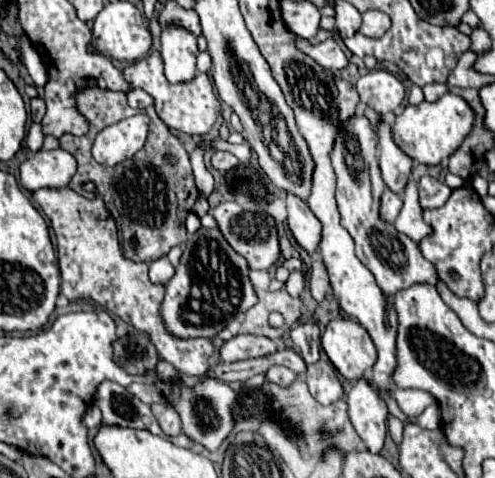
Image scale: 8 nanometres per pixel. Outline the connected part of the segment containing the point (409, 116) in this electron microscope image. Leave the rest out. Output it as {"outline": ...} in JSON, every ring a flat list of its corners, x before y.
{"outline":[[445,93,435,103,419,103,407,105,405,111,393,123,393,139,395,143,415,161,423,165,439,165,443,159,451,157,463,143,463,139,471,133,475,121,475,113,463,97,453,93]]}

